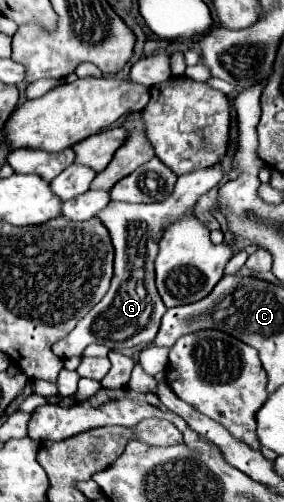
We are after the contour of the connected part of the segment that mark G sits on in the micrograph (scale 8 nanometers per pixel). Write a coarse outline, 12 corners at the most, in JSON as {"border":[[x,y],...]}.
{"border":[[179,176],[157,204],[111,202],[115,246],[105,298],[53,346],[149,346],[167,308],[155,288],[161,234],[223,178]]}

